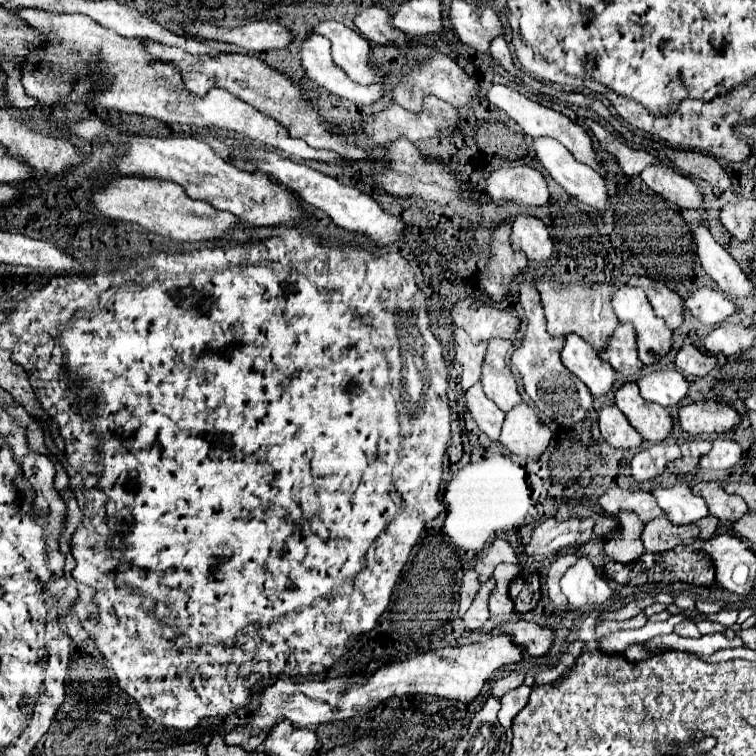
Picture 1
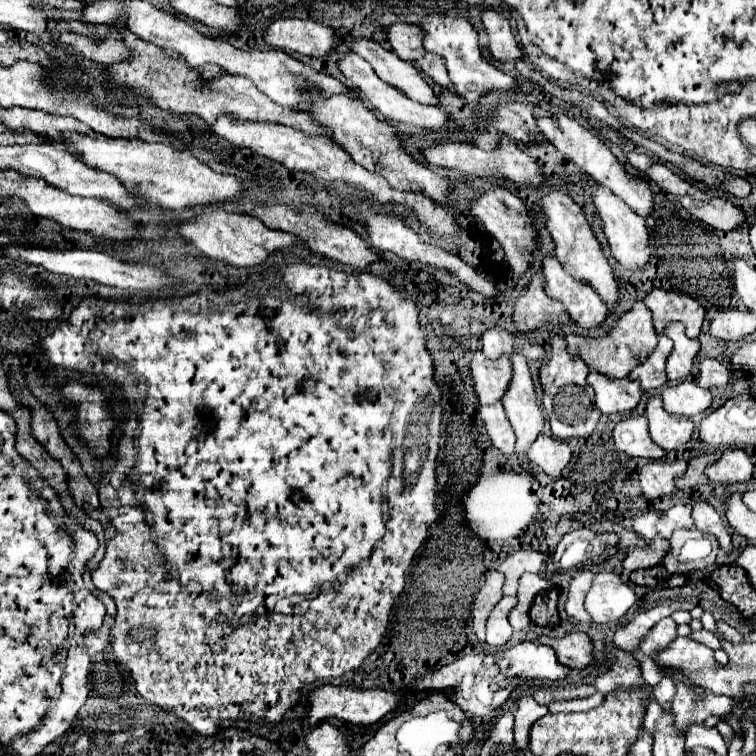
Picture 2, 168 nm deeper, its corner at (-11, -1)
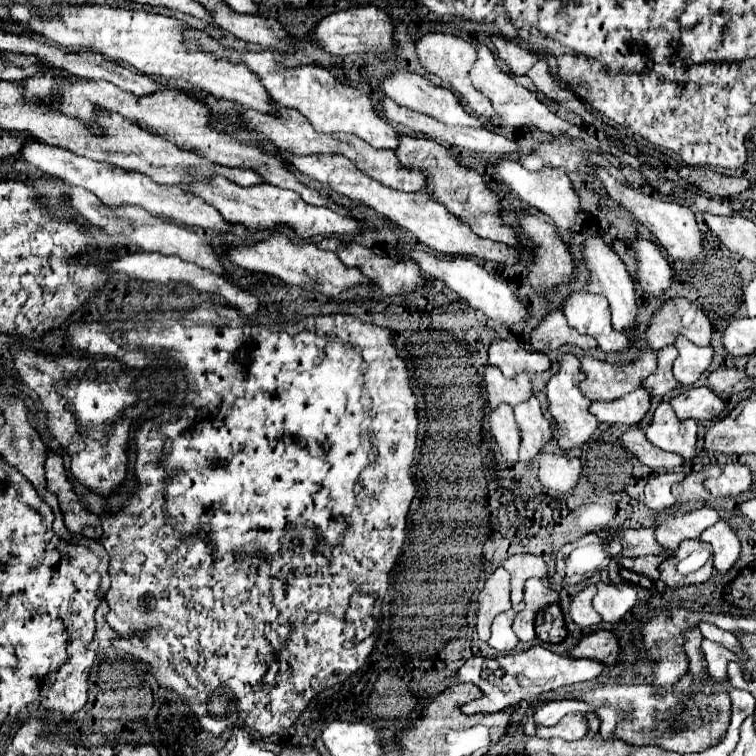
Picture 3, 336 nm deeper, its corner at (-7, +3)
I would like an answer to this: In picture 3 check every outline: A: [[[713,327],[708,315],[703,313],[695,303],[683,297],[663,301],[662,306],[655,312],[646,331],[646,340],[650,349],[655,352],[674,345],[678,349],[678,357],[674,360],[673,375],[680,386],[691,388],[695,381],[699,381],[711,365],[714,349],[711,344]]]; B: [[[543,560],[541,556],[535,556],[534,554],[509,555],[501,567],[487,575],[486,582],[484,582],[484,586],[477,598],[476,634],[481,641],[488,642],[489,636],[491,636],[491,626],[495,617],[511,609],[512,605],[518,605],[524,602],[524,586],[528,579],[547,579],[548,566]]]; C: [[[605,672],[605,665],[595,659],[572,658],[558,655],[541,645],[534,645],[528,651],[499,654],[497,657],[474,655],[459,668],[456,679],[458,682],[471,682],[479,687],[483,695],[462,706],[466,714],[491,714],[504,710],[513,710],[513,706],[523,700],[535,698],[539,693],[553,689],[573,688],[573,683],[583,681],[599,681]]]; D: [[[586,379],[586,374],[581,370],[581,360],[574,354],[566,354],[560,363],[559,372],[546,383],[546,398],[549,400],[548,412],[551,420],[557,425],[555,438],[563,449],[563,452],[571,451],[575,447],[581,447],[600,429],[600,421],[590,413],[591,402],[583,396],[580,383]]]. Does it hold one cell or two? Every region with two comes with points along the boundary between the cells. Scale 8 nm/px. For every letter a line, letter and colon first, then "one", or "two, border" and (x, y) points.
A: two, border (674, 344), (681, 335), (698, 346), (709, 346)
B: two, border (501, 566), (509, 574), (509, 599), (512, 604)
C: one
D: one

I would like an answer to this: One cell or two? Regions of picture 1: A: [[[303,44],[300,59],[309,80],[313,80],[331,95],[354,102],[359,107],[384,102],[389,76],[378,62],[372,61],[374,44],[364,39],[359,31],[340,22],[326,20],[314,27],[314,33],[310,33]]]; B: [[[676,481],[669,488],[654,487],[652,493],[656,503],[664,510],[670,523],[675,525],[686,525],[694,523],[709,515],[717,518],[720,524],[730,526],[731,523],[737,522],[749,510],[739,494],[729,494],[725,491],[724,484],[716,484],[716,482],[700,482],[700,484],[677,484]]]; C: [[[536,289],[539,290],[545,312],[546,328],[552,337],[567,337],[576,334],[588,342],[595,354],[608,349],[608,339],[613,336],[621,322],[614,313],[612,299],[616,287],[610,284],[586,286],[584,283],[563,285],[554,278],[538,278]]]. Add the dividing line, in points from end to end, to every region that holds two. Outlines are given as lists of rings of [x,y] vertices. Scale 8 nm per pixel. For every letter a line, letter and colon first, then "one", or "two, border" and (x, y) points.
A: two, border (314, 33), (323, 35), (330, 42), (333, 61), (349, 77), (363, 84), (385, 85)
B: two, border (692, 484), (691, 490), (703, 499), (709, 514)
C: one

